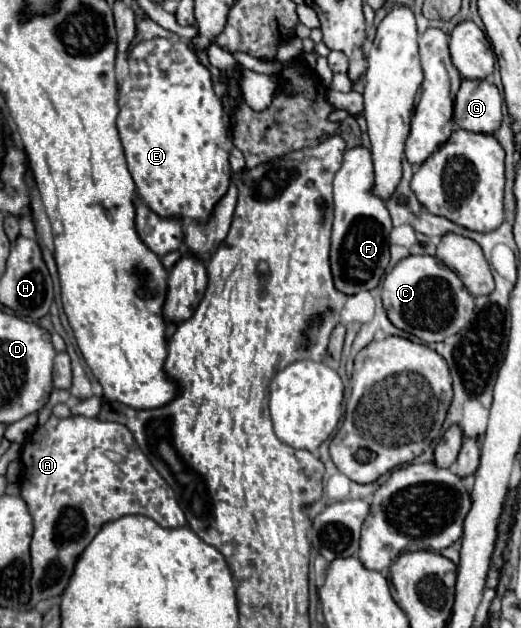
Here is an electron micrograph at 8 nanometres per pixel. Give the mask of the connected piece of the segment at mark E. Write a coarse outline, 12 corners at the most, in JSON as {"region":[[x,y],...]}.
{"region":[[187,43],[129,53],[117,129],[141,199],[205,221],[225,111]]}

